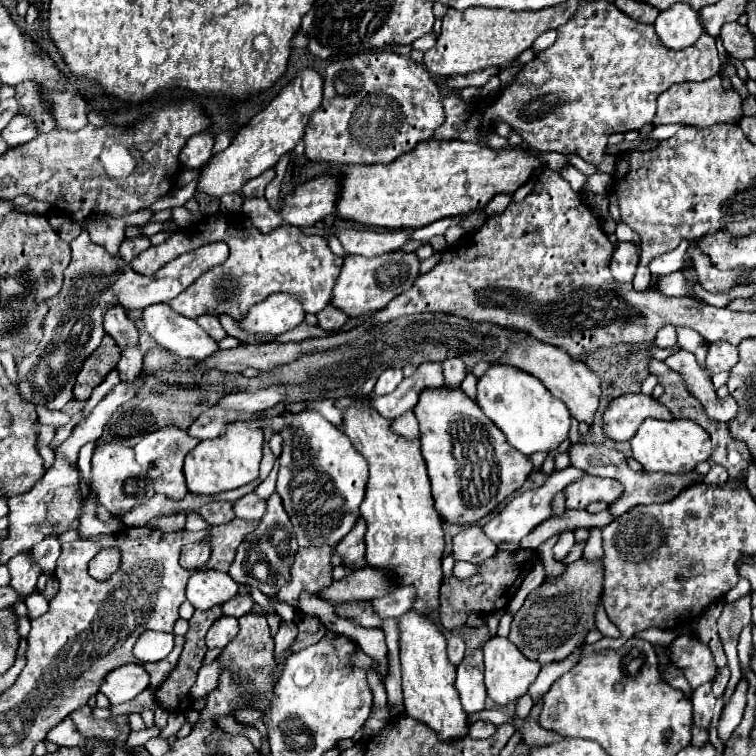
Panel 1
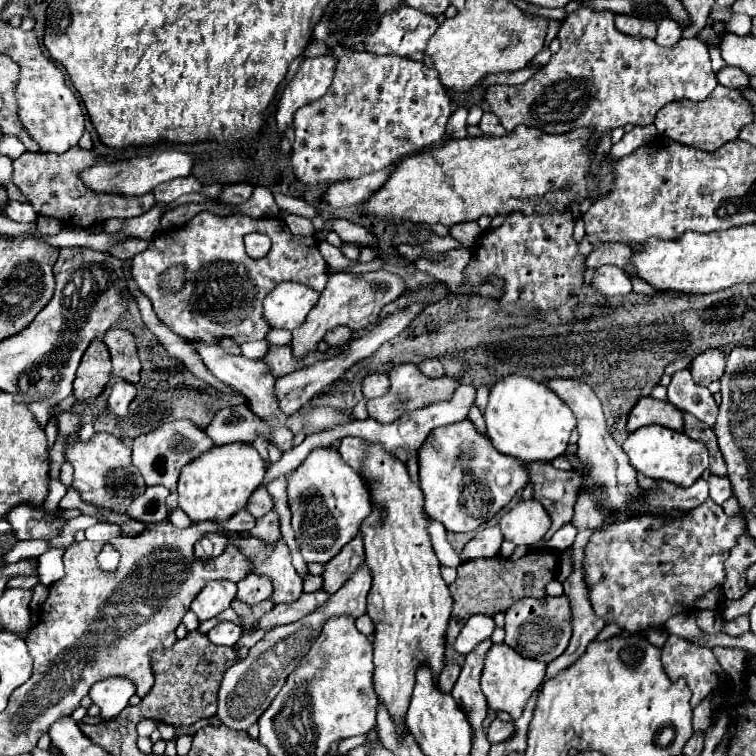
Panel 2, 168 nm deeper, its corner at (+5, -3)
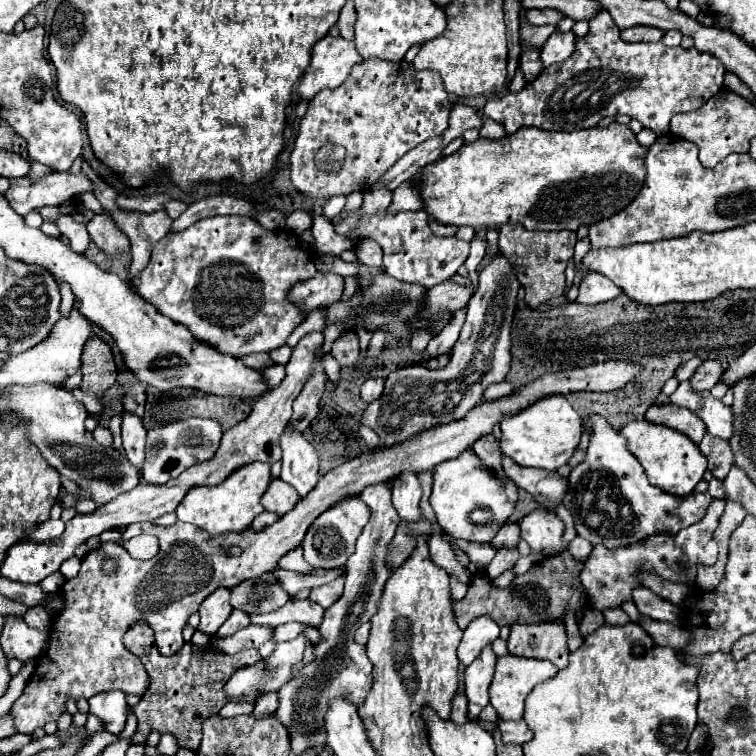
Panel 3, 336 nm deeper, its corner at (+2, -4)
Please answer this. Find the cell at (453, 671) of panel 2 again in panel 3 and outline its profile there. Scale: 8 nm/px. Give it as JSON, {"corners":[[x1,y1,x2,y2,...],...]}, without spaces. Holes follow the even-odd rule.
{"corners":[[458,693,454,697,454,703,452,703,452,717,450,717,454,723,458,725,464,725,468,723,468,701,466,701,466,695]]}

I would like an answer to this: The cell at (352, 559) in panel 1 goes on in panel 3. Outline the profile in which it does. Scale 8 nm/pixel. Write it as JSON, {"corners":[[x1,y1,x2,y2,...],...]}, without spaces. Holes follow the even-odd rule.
{"corners":[[344,577,332,581,332,583,326,583,326,585,322,585,322,587,312,589,308,599,314,601,314,603,318,603,318,605,322,605,324,609,328,609,328,607,340,597,342,589,344,589]]}

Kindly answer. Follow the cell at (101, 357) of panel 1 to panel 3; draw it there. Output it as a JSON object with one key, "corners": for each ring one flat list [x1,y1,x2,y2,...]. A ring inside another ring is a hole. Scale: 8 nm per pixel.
{"corners":[[92,335,82,351,82,359,80,359,80,369,82,369,82,383,80,389,82,391,94,391,94,393,104,393,106,389,110,389,116,381,118,369,112,357,110,347,96,335]]}

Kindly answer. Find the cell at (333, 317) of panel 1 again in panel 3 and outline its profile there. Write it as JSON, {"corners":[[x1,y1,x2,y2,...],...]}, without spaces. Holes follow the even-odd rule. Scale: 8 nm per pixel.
{"corners":[[346,333,338,337,332,347,332,355,340,363,340,367,354,367,360,359,360,345,356,333]]}

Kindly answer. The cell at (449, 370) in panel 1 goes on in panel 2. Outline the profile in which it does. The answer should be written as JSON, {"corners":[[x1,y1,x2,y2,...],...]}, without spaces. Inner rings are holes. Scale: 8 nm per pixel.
{"corners":[[425,360,419,368,421,368,421,372,425,372,425,374,431,376,431,378,441,378,441,376,445,376,445,370,443,370,443,366,441,366,439,360]]}

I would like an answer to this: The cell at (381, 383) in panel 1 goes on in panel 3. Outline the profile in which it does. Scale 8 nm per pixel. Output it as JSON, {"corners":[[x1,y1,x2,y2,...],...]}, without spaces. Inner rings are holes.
{"corners":[[368,379,360,387,360,397,364,403,372,403,382,395,384,389,384,379]]}

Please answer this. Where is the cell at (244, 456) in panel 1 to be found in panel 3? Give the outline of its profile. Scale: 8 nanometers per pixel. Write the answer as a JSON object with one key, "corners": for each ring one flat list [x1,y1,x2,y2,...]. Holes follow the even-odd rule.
{"corners":[[252,463,252,465,246,465,244,469,236,469,236,473,232,473,232,477,228,477,226,481,222,481,216,487,190,489,190,493,176,507,178,521,192,523,210,535,242,533,244,529,248,529,252,525,254,517,264,511,260,499,262,499,264,491,268,489,268,483,270,483,270,465]]}

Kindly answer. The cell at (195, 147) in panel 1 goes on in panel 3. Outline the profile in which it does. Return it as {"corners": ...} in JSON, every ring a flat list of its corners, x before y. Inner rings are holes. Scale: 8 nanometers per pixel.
{"corners":[[50,173,38,181,16,179,4,195,16,213,26,215,46,205,60,205,86,191,92,191,92,183,82,173]]}

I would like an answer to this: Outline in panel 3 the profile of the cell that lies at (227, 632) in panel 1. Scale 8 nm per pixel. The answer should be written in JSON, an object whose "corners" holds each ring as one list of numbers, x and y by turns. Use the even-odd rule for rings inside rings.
{"corners":[[236,609,236,611,226,619,226,623,220,627,220,631,218,631,216,635,218,635,218,637,228,637,230,633,236,633,236,631,248,627,248,625,250,625,250,615]]}

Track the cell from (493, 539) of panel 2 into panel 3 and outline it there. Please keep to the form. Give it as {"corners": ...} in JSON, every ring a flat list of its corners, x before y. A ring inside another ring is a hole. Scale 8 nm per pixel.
{"corners":[[506,523,500,533,492,539,492,547,496,549,502,549,502,547,508,547,508,549,514,549,518,547,518,541,520,541,520,525,518,523]]}

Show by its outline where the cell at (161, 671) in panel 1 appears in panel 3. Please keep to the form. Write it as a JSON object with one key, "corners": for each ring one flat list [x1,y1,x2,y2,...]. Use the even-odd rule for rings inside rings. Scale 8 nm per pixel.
{"corners":[[602,361,602,363,594,363,588,367,574,367,574,369,566,369,566,371,558,371,558,373,546,373,540,379,520,387,518,391,514,391,508,397,502,399,492,399,492,401,482,401,476,409,472,409,472,413,468,413,468,417,454,421,452,425,440,425,440,429,430,429,428,433,420,433,420,437,414,437,412,441,406,441,404,445,400,445,400,449,384,449,380,447,380,451,370,451,370,453,362,453,360,457,346,461,342,465,338,465,336,469,332,469,330,473,322,475,316,489,302,501,298,501,298,505,288,511,286,515,280,517,280,521,276,521,274,525,266,527,264,531,252,531,246,529,244,533,236,535,236,533,228,533,228,535,220,535,220,537,208,537,208,533,200,533,200,529,196,529,194,525,188,523,180,523,176,521,172,527,158,527,152,523,136,523,136,527,128,527,124,535,132,537,142,533,154,533,160,539,160,553,150,559,150,561,136,561,128,555,128,551,124,547,120,547,118,543,104,543,98,549,90,551,84,559,82,559,82,569,78,573,78,577,68,579,62,587,64,599,66,599,66,609,54,617,52,623,52,633,50,633,50,647,46,651,46,655,38,661,36,673,32,675,32,679,28,681,22,697,12,705,12,715,14,715,14,725,16,731,20,733,34,733,34,729,44,727,48,721,56,721,60,717,60,713,66,711,66,699,90,699,96,693,102,691,112,691,112,689,120,689,124,693,136,693,142,695,150,677,142,665,142,661,132,655,130,651,124,649,122,645,122,637,126,633,126,629,130,627,130,623,136,617,144,617,148,621,148,625,152,625,152,631,156,635,156,645,160,649,162,655,174,655,176,651,182,649,184,639,182,639,182,629,188,621,188,617,192,613,198,611,200,603,214,593,220,587,232,589,236,587,240,581,252,579,252,577,260,577,260,573,268,573,272,569,276,569,278,561,282,555,286,555,290,549,298,547,308,531,308,527,314,523,314,519,318,515,322,515,324,511,328,511,330,507,334,507,338,501,360,495,360,491,368,485,376,485,376,481,388,481,388,477,398,477,404,471,412,471,412,473,422,473,422,471,432,471,436,465,440,465,442,461,448,459,456,459,460,453,464,453,466,449,472,449,472,445,484,437,490,435,494,425,500,425,500,421,504,417,510,417,522,409,526,409,528,405,550,397,550,395,566,395,566,393,578,393,578,391,616,391,622,389,626,383,630,383,638,373,642,371,640,365,630,363,630,361],[232,545,240,547,242,553,240,557,232,557,230,553,226,553,226,549,230,549],[102,559,114,559,116,561,116,573,114,575,104,575,100,571,100,561]]}

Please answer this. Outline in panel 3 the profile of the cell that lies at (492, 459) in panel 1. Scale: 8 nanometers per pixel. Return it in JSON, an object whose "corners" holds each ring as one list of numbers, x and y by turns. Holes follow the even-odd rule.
{"corners":[[466,451,464,455,444,461,434,469,434,483,430,503,436,513,438,525,454,539,466,539,476,543,490,543,502,523,512,515,516,505,518,487,512,481,506,485,488,469,482,467,476,453]]}

